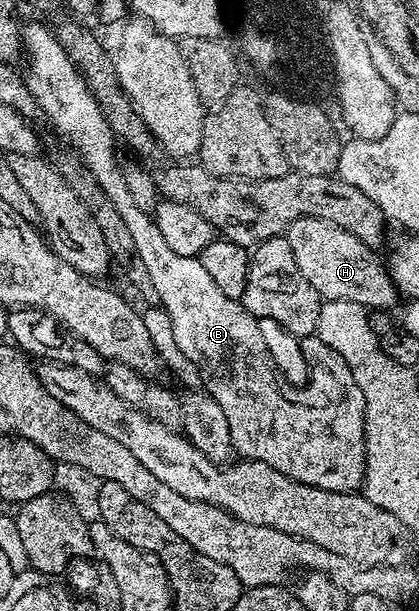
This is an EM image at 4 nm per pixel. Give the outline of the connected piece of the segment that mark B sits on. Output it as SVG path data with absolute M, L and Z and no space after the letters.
M40 22L25 25L22 30L22 42L32 55L28 58L28 74L26 81L34 100L40 105L40 113L56 125L60 134L69 138L71 149L79 154L80 159L94 172L94 180L102 184L102 192L110 196L110 204L118 208L118 216L126 220L126 229L134 236L134 245L138 248L138 256L142 256L142 264L146 264L146 272L150 272L150 284L154 284L154 295L158 299L168 319L172 321L174 340L178 340L178 348L190 356L190 360L198 368L203 389L212 395L212 399L226 412L226 421L230 424L230 436L241 459L254 462L265 462L270 468L278 468L294 481L307 486L317 486L323 490L342 490L356 492L364 485L364 469L368 466L368 455L364 443L364 413L366 400L362 396L362 388L358 388L358 380L354 380L354 372L330 344L322 344L318 336L303 339L304 358L308 361L308 387L295 390L280 379L280 370L272 359L272 350L260 331L261 323L244 307L243 301L226 296L226 292L218 289L218 284L210 280L206 268L202 268L199 257L178 256L166 244L158 224L153 221L149 211L138 208L130 187L126 184L124 166L116 155L118 140L112 135L106 116L102 116L102 108L98 100L90 92L86 80L80 75L76 62L62 48L51 29L47 30Z

